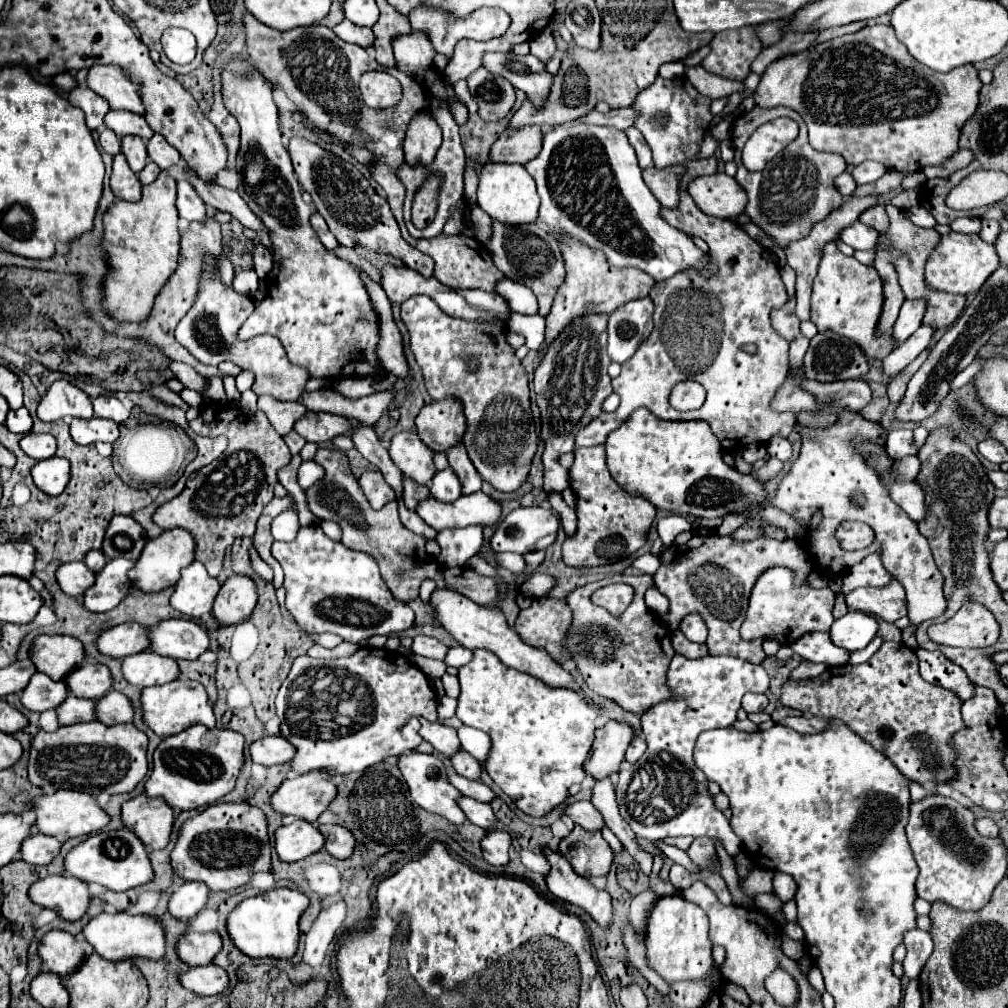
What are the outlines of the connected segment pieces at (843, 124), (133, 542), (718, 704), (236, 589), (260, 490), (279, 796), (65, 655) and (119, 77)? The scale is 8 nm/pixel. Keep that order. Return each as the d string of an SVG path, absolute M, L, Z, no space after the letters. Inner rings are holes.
M872 25L872 27L864 27L862 31L854 33L854 47L838 47L834 49L834 63L826 63L822 61L824 55L818 59L816 57L816 51L814 49L808 49L804 53L798 53L798 55L790 55L790 57L782 57L778 61L774 61L764 73L762 73L762 79L756 87L756 93L754 93L754 101L758 107L762 109L772 109L772 107L790 107L794 109L796 113L802 115L802 119L806 121L808 125L808 137L810 137L810 145L816 149L816 151L832 151L832 153L838 153L846 159L848 165L860 165L862 161L880 161L880 163L886 163L888 169L892 171L908 171L910 175L904 177L902 181L902 187L904 189L914 189L914 187L920 187L924 183L924 173L922 169L928 167L928 165L938 165L942 161L946 161L948 157L952 157L956 151L958 151L958 137L960 137L960 129L962 125L968 121L968 117L976 111L978 107L978 93L980 93L980 87L982 87L982 81L978 79L978 71L974 69L974 65L966 67L956 67L954 71L948 71L946 75L938 75L938 71L930 71L930 67L918 63L908 51L906 47L902 47L902 43L896 39L896 33L892 29L892 25Z
M116 515L110 521L110 527L106 529L102 553L108 559L124 557L136 561L144 549L144 543L146 541L142 535L142 527L138 527L138 523L134 523L134 519L130 519L128 515Z
M674 655L668 669L668 687L678 693L678 699L660 703L640 717L648 749L628 771L620 773L616 785L620 813L638 837L658 841L680 835L706 835L720 841L728 855L734 857L740 853L742 841L734 835L726 815L716 809L714 797L708 791L708 779L694 765L692 751L702 731L730 727L736 721L744 693L768 691L768 673L762 665L748 663L740 657L708 655L702 659L688 659L684 655Z
M230 577L214 599L212 617L220 623L220 627L246 621L252 615L256 599L256 587L250 577Z
M206 403L200 415L190 421L190 427L194 433L204 437L224 435L228 439L228 447L220 459L196 471L178 497L158 507L152 521L162 529L186 529L196 541L196 561L204 563L208 573L216 577L222 569L226 547L230 547L238 537L254 535L258 515L274 497L272 489L278 481L276 473L290 463L292 453L262 411L256 411L256 421L252 421L234 405Z
M316 771L312 775L298 775L286 779L270 797L270 805L280 815L292 815L314 823L322 811L326 811L330 799L334 799L336 785L330 775Z
M38 635L30 647L30 659L36 671L52 677L54 681L62 681L64 675L82 663L82 643L60 635Z
M94 65L88 73L88 87L108 99L112 109L126 109L144 115L140 85L118 65Z

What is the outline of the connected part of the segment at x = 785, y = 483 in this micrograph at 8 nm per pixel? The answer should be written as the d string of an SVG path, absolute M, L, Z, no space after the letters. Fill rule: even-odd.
M840 411L836 421L828 427L802 425L800 457L792 463L790 473L780 481L770 503L788 513L806 529L798 543L814 559L816 571L826 579L842 575L844 571L858 565L866 555L880 553L884 569L906 589L910 624L901 631L901 642L917 650L919 646L915 632L918 625L926 619L942 615L946 609L942 573L938 571L928 541L924 535L920 535L916 523L910 521L910 517L900 507L894 507L894 503L886 499L886 491L882 491L878 475L874 475L874 471L866 471L866 463L862 463L862 459L858 459L858 455L846 447L848 439L854 439L854 435L866 435L866 439L878 439L878 443L884 445L884 433L886 431L880 425L866 421L862 415L850 411ZM816 511L822 513L822 521L814 531L810 531L810 519ZM842 521L860 521L870 525L876 533L874 543L862 551L842 551L834 539L834 531Z

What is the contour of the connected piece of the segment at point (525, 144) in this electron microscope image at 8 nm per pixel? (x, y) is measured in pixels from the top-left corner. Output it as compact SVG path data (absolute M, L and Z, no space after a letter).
M534 125L534 127L518 127L512 129L508 127L492 145L490 151L490 159L494 163L528 163L530 159L534 159L534 155L538 155L542 147L542 131Z

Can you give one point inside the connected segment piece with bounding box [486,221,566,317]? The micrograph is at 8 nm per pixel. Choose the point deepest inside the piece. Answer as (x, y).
(528, 252)

